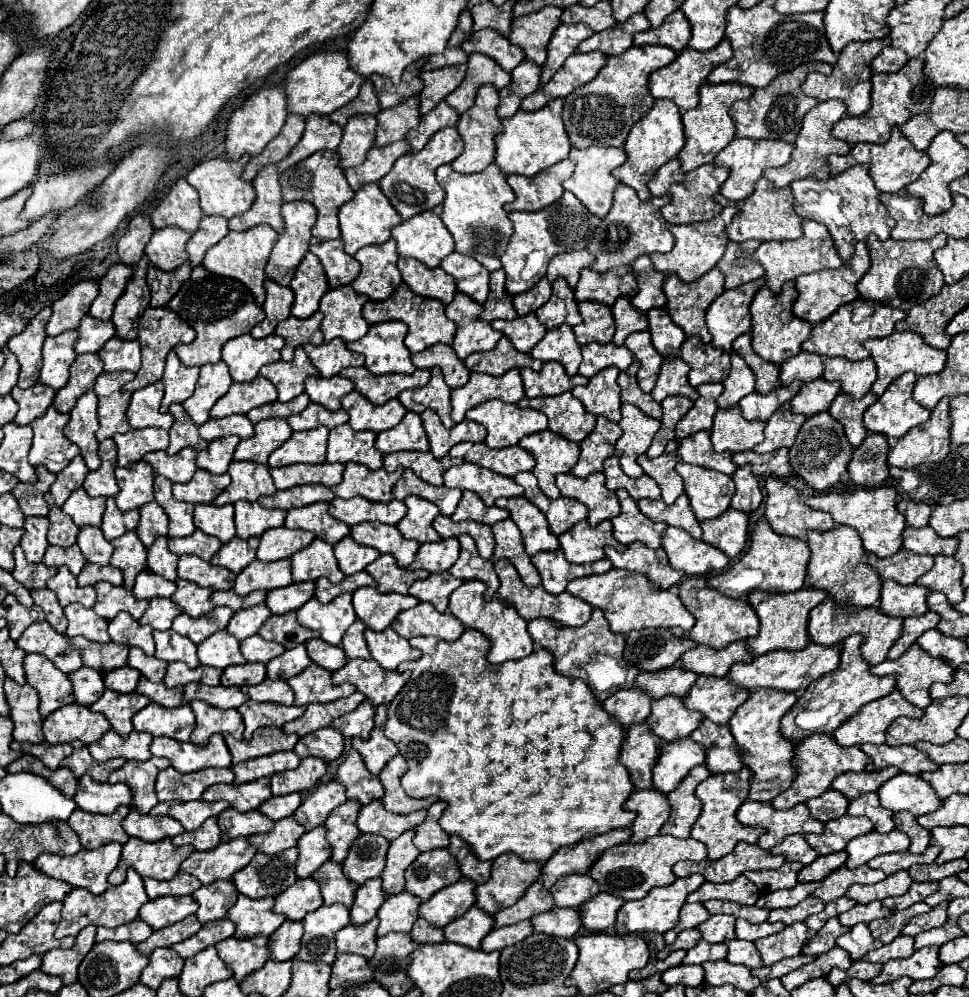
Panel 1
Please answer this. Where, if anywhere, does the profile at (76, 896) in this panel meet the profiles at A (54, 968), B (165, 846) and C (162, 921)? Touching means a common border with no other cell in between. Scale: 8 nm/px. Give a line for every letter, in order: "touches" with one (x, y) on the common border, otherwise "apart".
A: touches (86, 927)
B: touches (126, 876)
C: touches (141, 907)

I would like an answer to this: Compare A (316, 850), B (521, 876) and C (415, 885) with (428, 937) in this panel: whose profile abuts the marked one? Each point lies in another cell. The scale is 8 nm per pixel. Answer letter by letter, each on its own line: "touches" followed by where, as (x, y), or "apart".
A: apart
B: apart
C: apart

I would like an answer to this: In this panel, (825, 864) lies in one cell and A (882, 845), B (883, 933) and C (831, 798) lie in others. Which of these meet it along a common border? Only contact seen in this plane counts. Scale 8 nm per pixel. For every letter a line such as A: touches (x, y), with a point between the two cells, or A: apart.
A: touches (847, 856)
B: apart
C: apart

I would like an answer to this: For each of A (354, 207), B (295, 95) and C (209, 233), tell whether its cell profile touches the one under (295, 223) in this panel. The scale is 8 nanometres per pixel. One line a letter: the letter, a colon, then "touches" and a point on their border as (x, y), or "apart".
A: apart
B: apart
C: apart

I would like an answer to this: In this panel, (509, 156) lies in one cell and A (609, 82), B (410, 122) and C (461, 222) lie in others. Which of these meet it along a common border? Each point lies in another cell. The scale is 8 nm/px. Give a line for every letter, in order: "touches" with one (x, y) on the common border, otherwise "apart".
A: touches (564, 125)
B: apart
C: touches (499, 169)

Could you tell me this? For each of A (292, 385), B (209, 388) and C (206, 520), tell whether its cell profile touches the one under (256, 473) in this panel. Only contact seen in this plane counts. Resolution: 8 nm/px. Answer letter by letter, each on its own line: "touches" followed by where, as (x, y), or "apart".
A: apart
B: apart
C: touches (223, 504)

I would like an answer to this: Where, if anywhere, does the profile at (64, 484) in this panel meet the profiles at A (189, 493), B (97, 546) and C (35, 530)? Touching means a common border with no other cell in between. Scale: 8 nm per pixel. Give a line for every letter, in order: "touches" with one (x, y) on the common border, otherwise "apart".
A: apart
B: apart
C: apart

